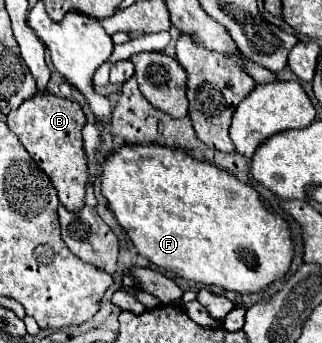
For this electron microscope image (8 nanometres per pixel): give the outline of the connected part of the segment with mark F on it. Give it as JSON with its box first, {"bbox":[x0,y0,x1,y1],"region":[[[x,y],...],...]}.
{"bbox":[101,143,293,293],"region":[[[159,143],[113,149],[103,161],[101,193],[139,255],[183,279],[219,285],[235,293],[255,293],[283,277],[291,265],[293,243],[289,225],[261,203],[259,193],[249,183],[239,181],[209,161],[197,161],[187,149]]]}

